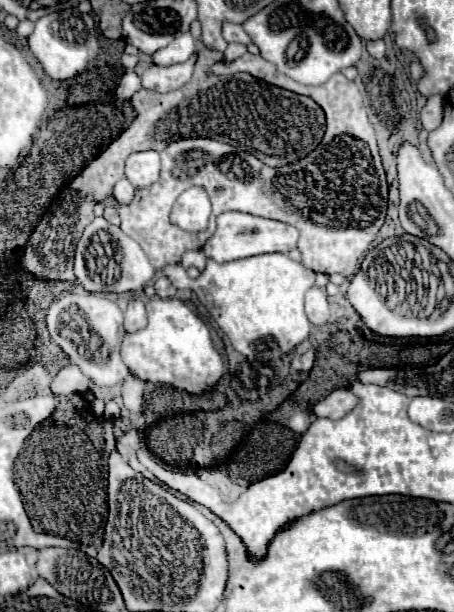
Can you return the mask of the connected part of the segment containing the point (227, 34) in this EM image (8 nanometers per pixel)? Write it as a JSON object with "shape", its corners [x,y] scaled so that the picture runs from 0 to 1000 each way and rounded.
{"shape":[[[493,34],[489,38],[489,57],[502,70],[533,70],[533,74],[546,74],[551,70],[551,60],[546,54],[533,47],[533,41],[524,38],[507,38],[507,34]]]}

